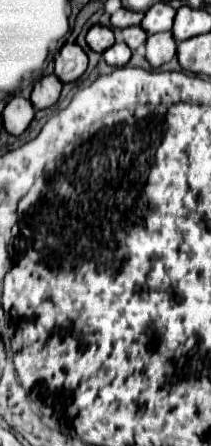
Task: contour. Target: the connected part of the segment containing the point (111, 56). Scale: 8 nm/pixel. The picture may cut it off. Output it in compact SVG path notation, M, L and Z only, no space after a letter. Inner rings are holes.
M114 43L108 51L102 53L102 57L106 59L106 63L112 65L112 67L126 65L130 61L130 55L132 55L132 51L130 51L130 47L126 43Z

